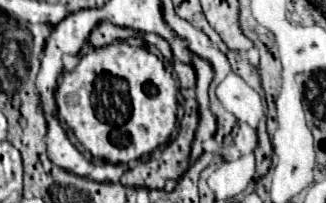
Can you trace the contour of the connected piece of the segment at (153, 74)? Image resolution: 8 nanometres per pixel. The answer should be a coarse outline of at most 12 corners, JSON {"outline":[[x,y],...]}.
{"outline":[[112,42],[62,76],[60,118],[94,158],[170,140],[178,86]]}

